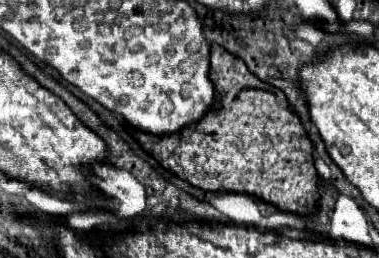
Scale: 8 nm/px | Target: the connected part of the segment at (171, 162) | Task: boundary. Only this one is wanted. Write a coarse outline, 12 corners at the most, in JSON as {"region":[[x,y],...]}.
{"region":[[211,44],[219,108],[127,132],[207,192],[317,208],[311,140],[279,88]]}

